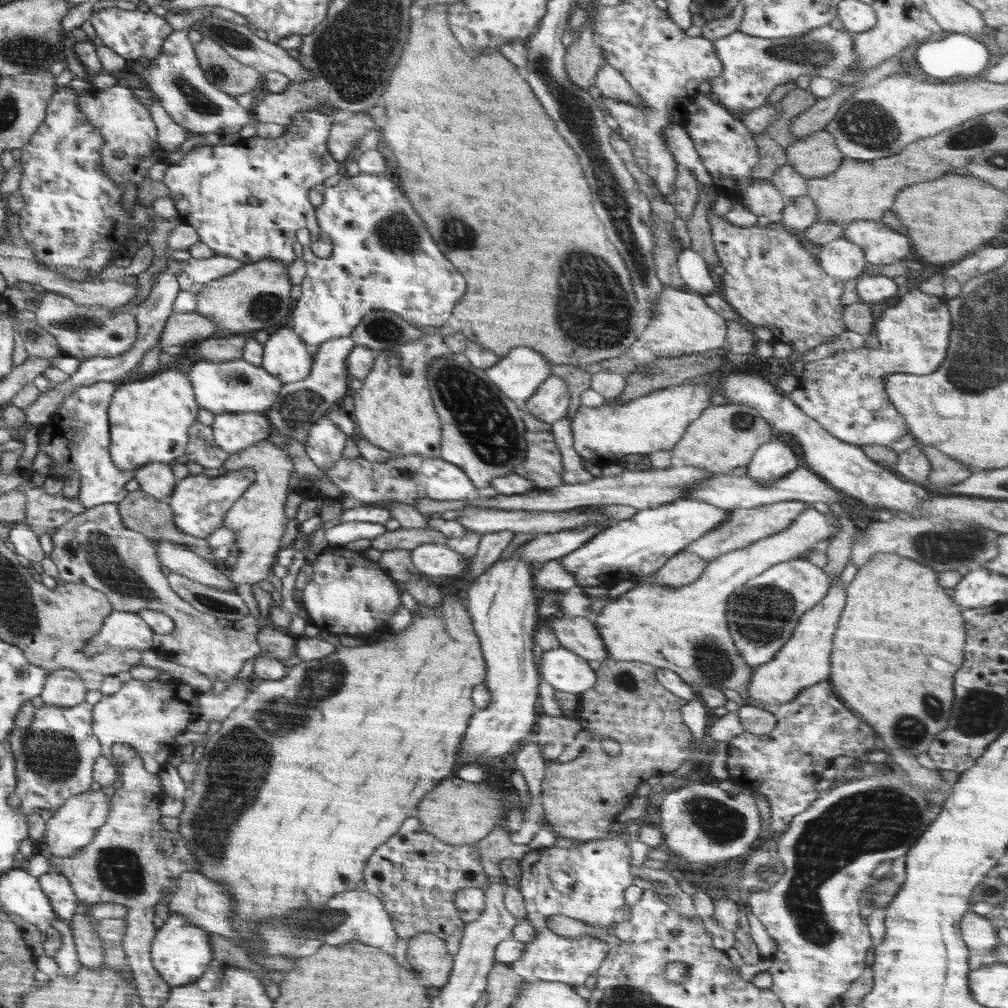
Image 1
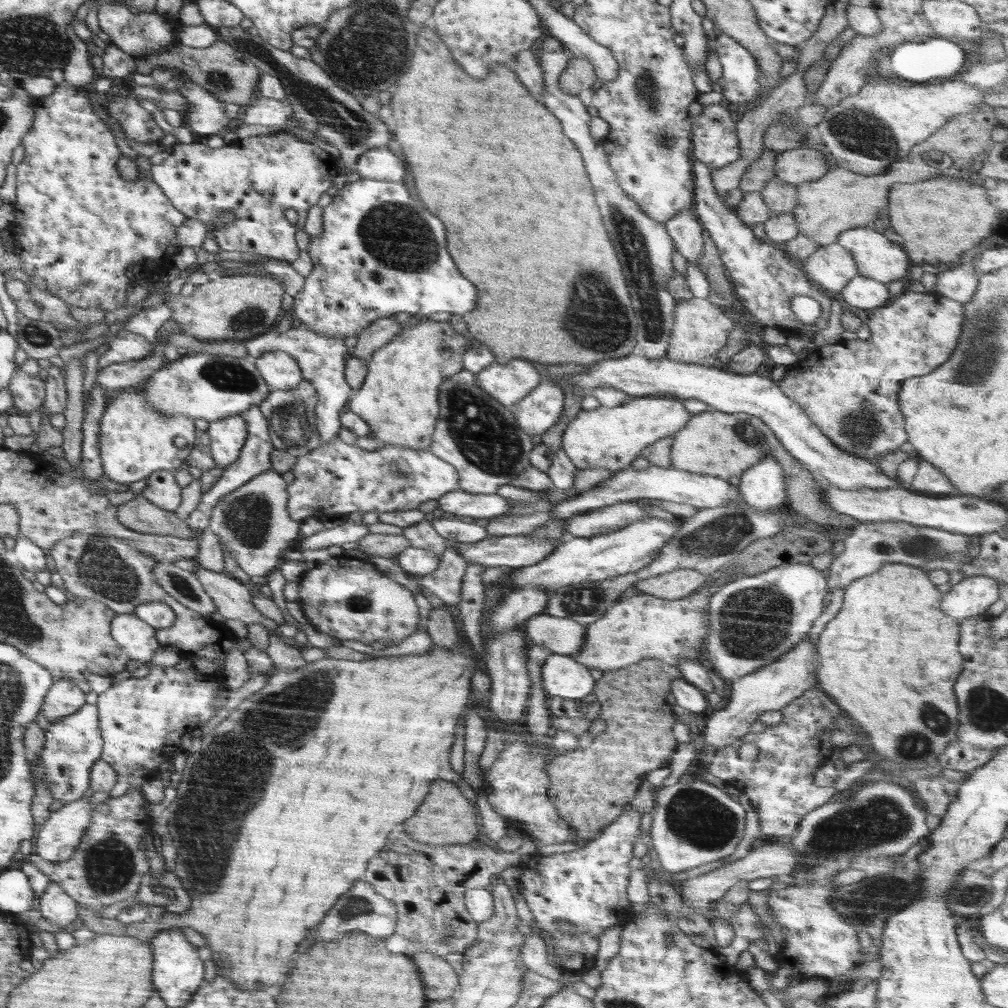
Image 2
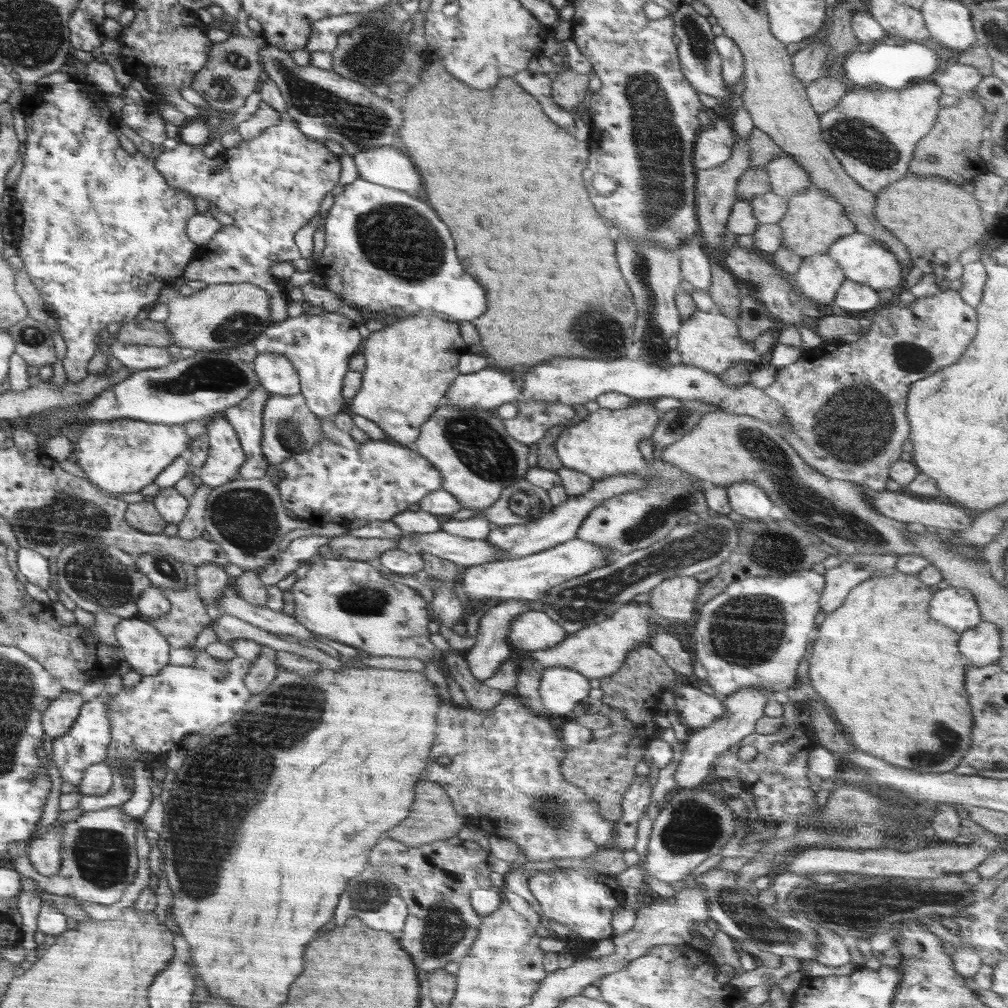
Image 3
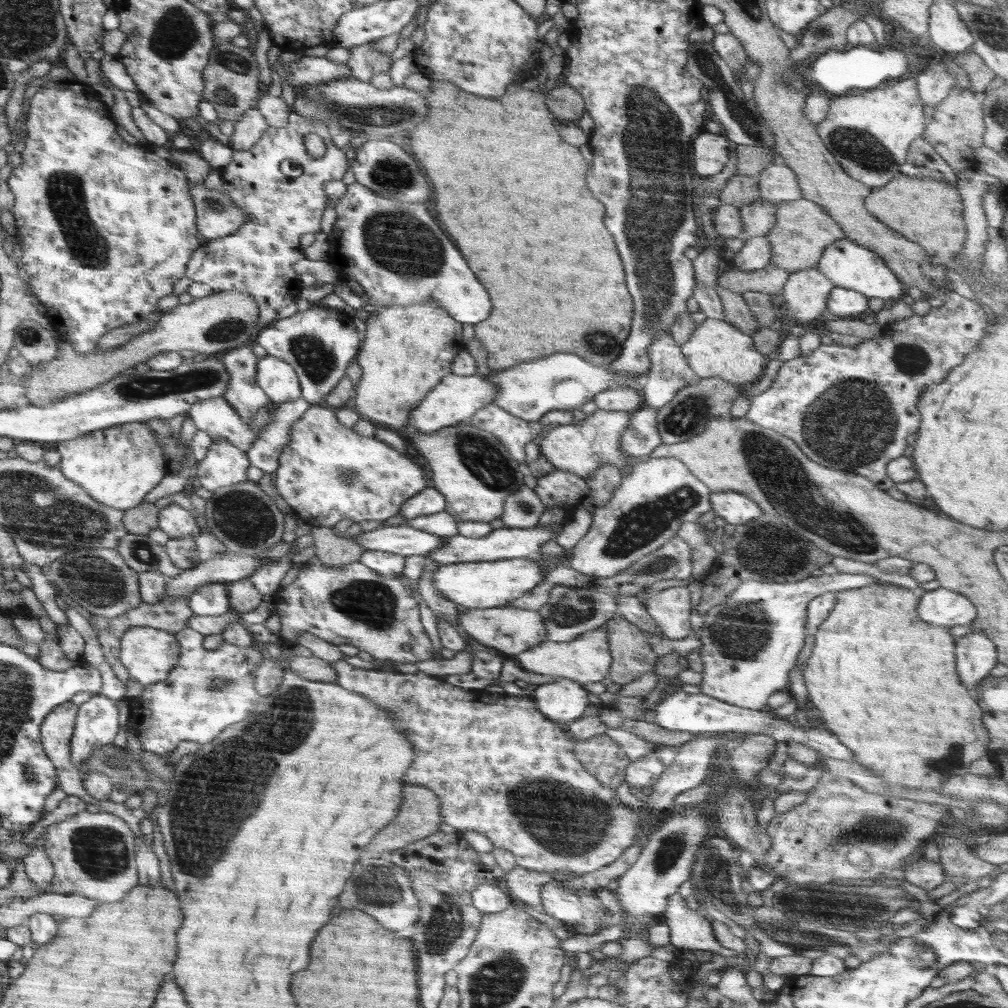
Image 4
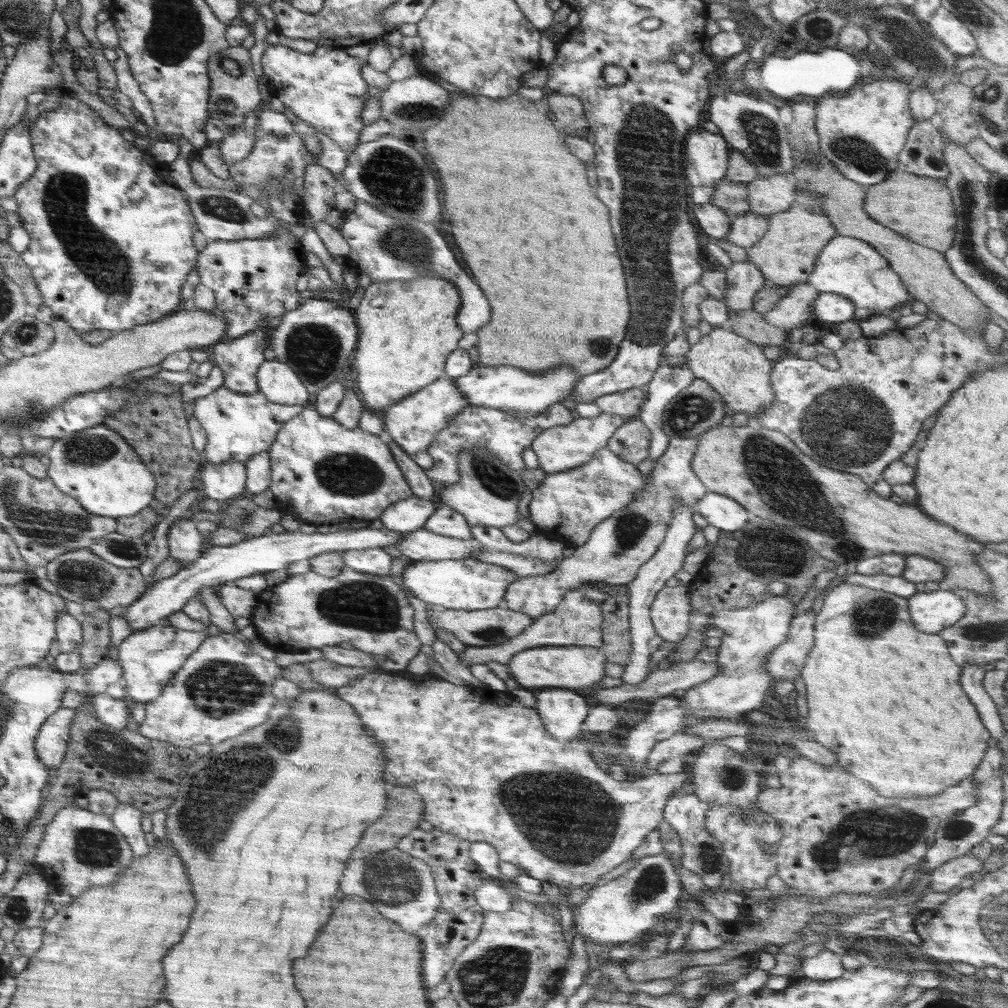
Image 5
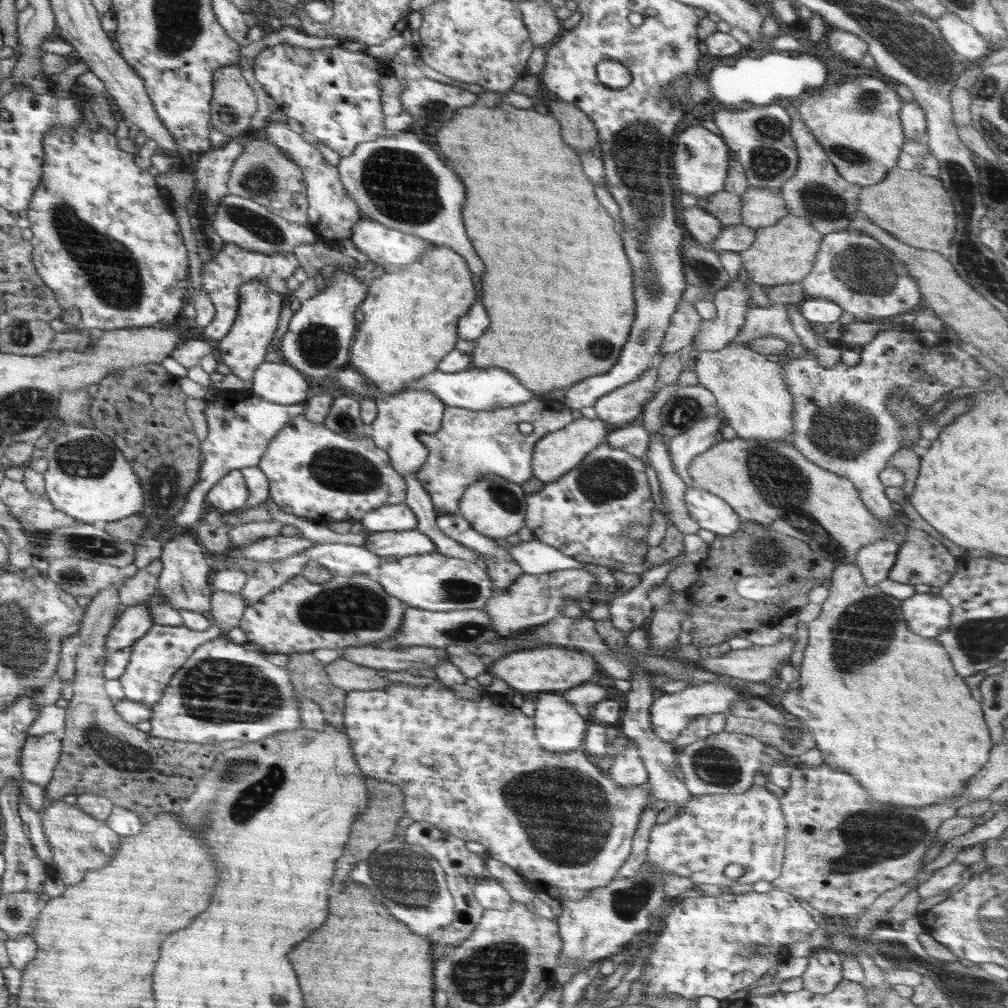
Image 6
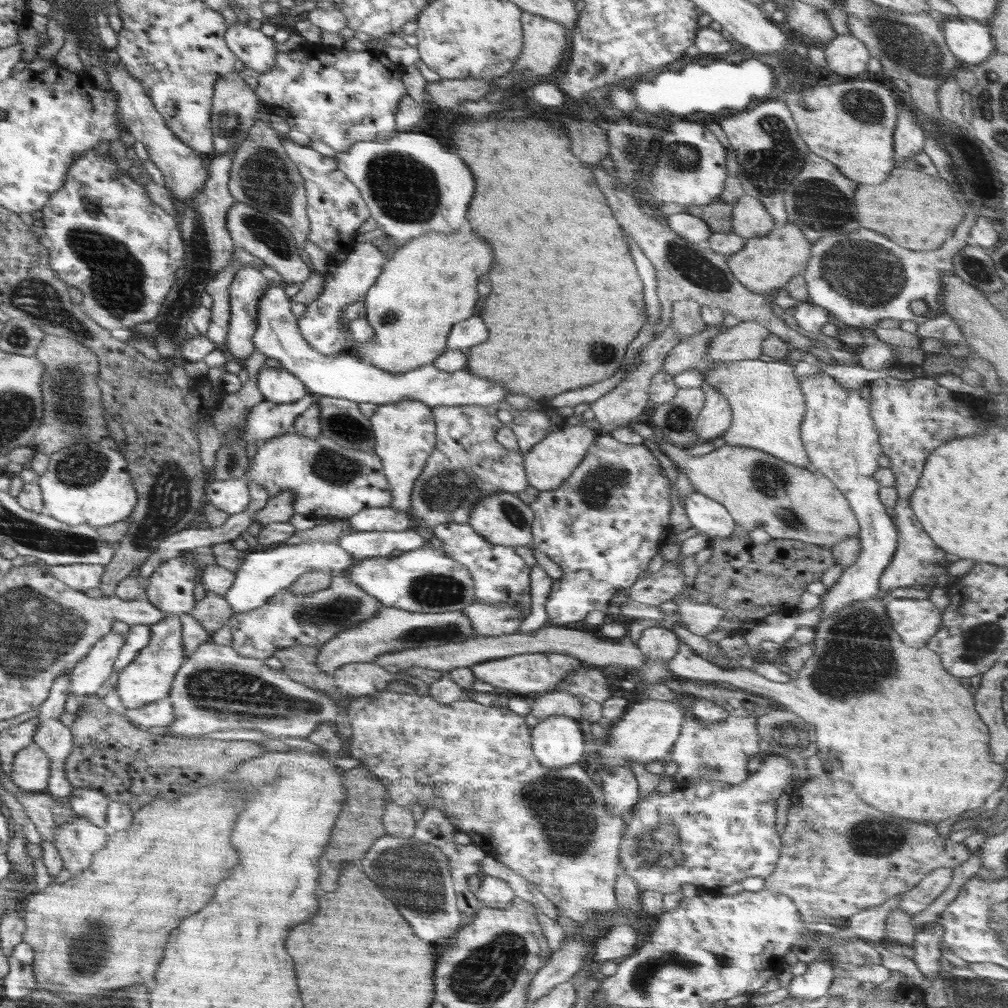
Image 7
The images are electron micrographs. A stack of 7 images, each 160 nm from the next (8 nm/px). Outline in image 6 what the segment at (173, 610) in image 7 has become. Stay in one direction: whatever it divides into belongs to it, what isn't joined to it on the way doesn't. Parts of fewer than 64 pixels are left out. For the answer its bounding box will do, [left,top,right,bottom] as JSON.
[158,532,212,615]

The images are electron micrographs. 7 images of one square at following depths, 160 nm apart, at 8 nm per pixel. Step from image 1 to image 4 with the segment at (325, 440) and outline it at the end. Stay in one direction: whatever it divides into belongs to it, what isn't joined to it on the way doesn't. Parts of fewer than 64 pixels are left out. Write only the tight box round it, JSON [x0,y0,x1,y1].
[253,304,362,405]

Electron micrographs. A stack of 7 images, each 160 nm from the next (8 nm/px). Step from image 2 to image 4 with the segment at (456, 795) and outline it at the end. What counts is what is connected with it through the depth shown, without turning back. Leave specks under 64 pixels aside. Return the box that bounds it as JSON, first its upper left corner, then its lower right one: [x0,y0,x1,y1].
[364,784,442,856]

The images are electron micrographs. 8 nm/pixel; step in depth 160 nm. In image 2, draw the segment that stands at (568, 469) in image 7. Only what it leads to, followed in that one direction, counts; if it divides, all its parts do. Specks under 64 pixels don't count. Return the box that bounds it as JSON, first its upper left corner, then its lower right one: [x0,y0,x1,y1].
[561,396,690,473]

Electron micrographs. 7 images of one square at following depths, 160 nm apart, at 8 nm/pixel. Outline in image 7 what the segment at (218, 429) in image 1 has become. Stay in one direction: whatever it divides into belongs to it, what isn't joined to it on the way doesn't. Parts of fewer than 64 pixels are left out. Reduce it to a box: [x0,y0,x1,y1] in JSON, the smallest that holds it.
[204,478,251,515]

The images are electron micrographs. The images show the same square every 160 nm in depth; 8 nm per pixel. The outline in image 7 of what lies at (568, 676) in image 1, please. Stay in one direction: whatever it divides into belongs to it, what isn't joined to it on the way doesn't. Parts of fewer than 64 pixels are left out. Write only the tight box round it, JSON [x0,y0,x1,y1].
[530,716,588,769]

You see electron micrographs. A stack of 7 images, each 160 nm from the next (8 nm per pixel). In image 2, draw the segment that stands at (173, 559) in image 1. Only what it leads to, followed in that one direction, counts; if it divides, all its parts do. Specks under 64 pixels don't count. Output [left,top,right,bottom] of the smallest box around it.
[193,564,280,634]

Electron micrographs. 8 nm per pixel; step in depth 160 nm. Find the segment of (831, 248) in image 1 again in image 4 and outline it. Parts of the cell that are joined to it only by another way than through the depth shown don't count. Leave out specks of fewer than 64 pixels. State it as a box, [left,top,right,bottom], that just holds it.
[780,267,833,324]

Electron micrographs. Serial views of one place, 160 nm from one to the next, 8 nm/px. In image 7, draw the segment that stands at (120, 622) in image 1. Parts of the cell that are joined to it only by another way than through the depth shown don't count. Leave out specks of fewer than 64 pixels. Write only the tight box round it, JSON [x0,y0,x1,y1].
[116,614,186,708]

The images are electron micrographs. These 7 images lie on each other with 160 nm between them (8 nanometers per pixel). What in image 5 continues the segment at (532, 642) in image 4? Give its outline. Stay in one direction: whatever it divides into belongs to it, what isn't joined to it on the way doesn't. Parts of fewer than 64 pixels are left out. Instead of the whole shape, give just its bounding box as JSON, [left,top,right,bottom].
[428,606,533,647]

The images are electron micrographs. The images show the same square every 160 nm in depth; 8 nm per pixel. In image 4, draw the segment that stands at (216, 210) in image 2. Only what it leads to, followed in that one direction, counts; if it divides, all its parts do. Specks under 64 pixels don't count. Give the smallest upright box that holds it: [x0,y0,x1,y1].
[186,113,348,333]

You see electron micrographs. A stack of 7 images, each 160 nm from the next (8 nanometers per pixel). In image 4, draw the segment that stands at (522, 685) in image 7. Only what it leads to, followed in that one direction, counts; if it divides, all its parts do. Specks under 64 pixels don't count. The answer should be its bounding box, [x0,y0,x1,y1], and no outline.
[514,625,612,685]

